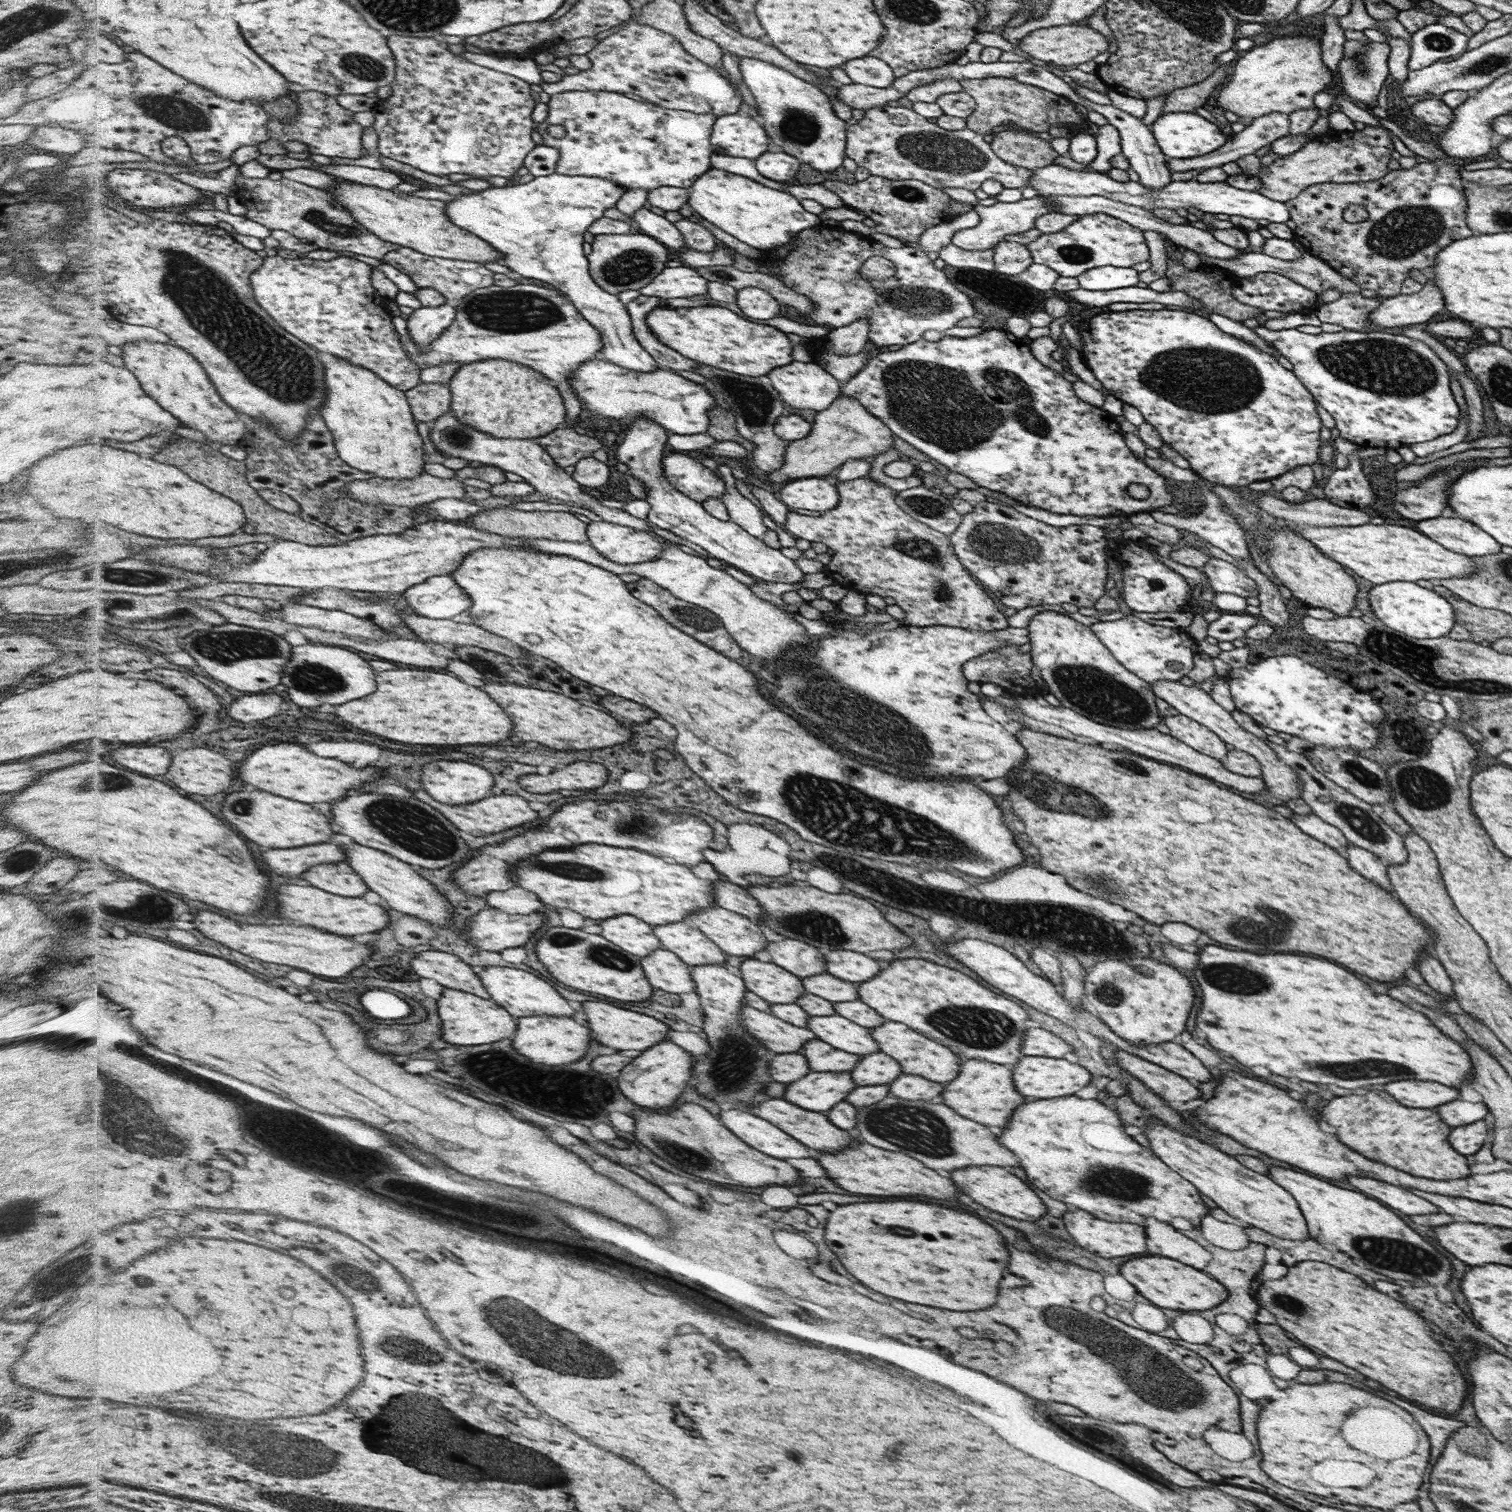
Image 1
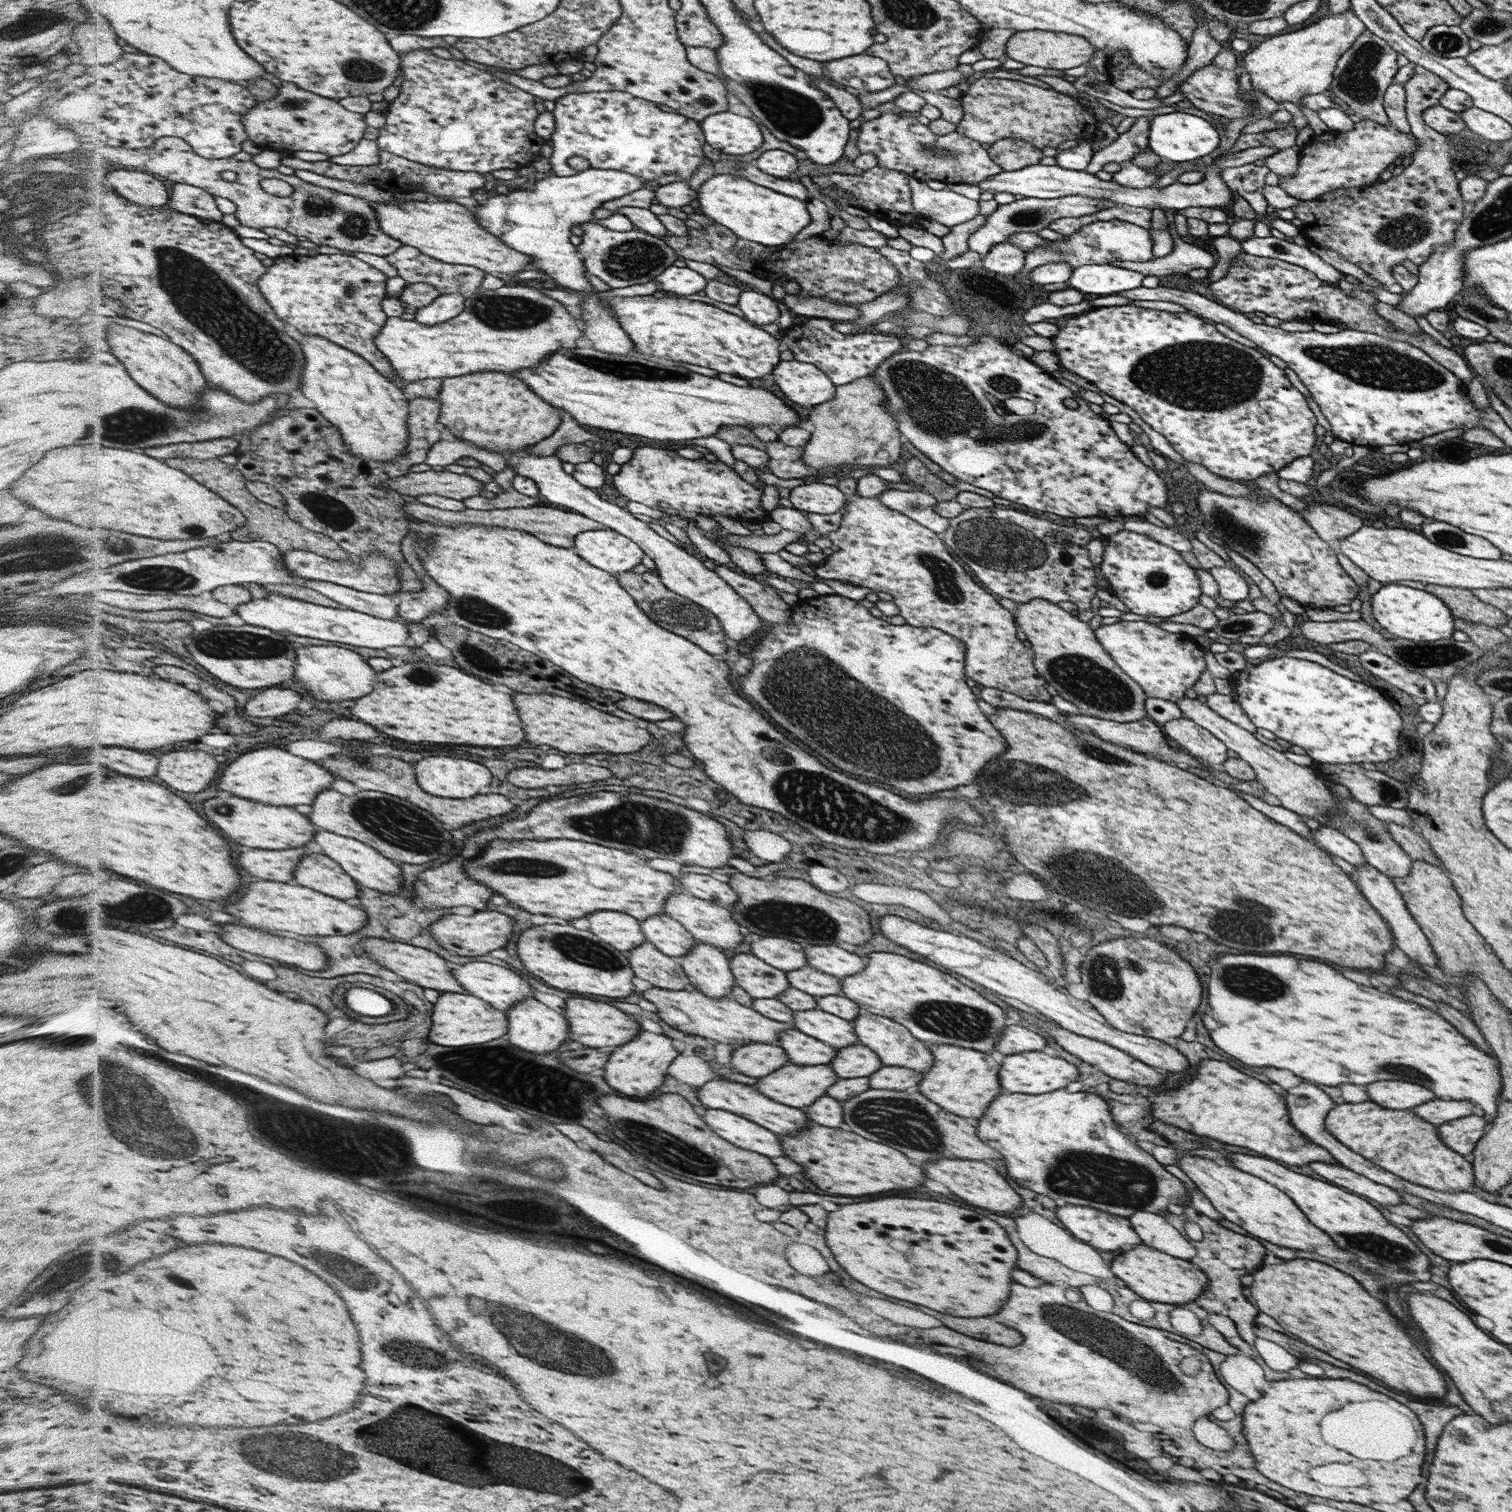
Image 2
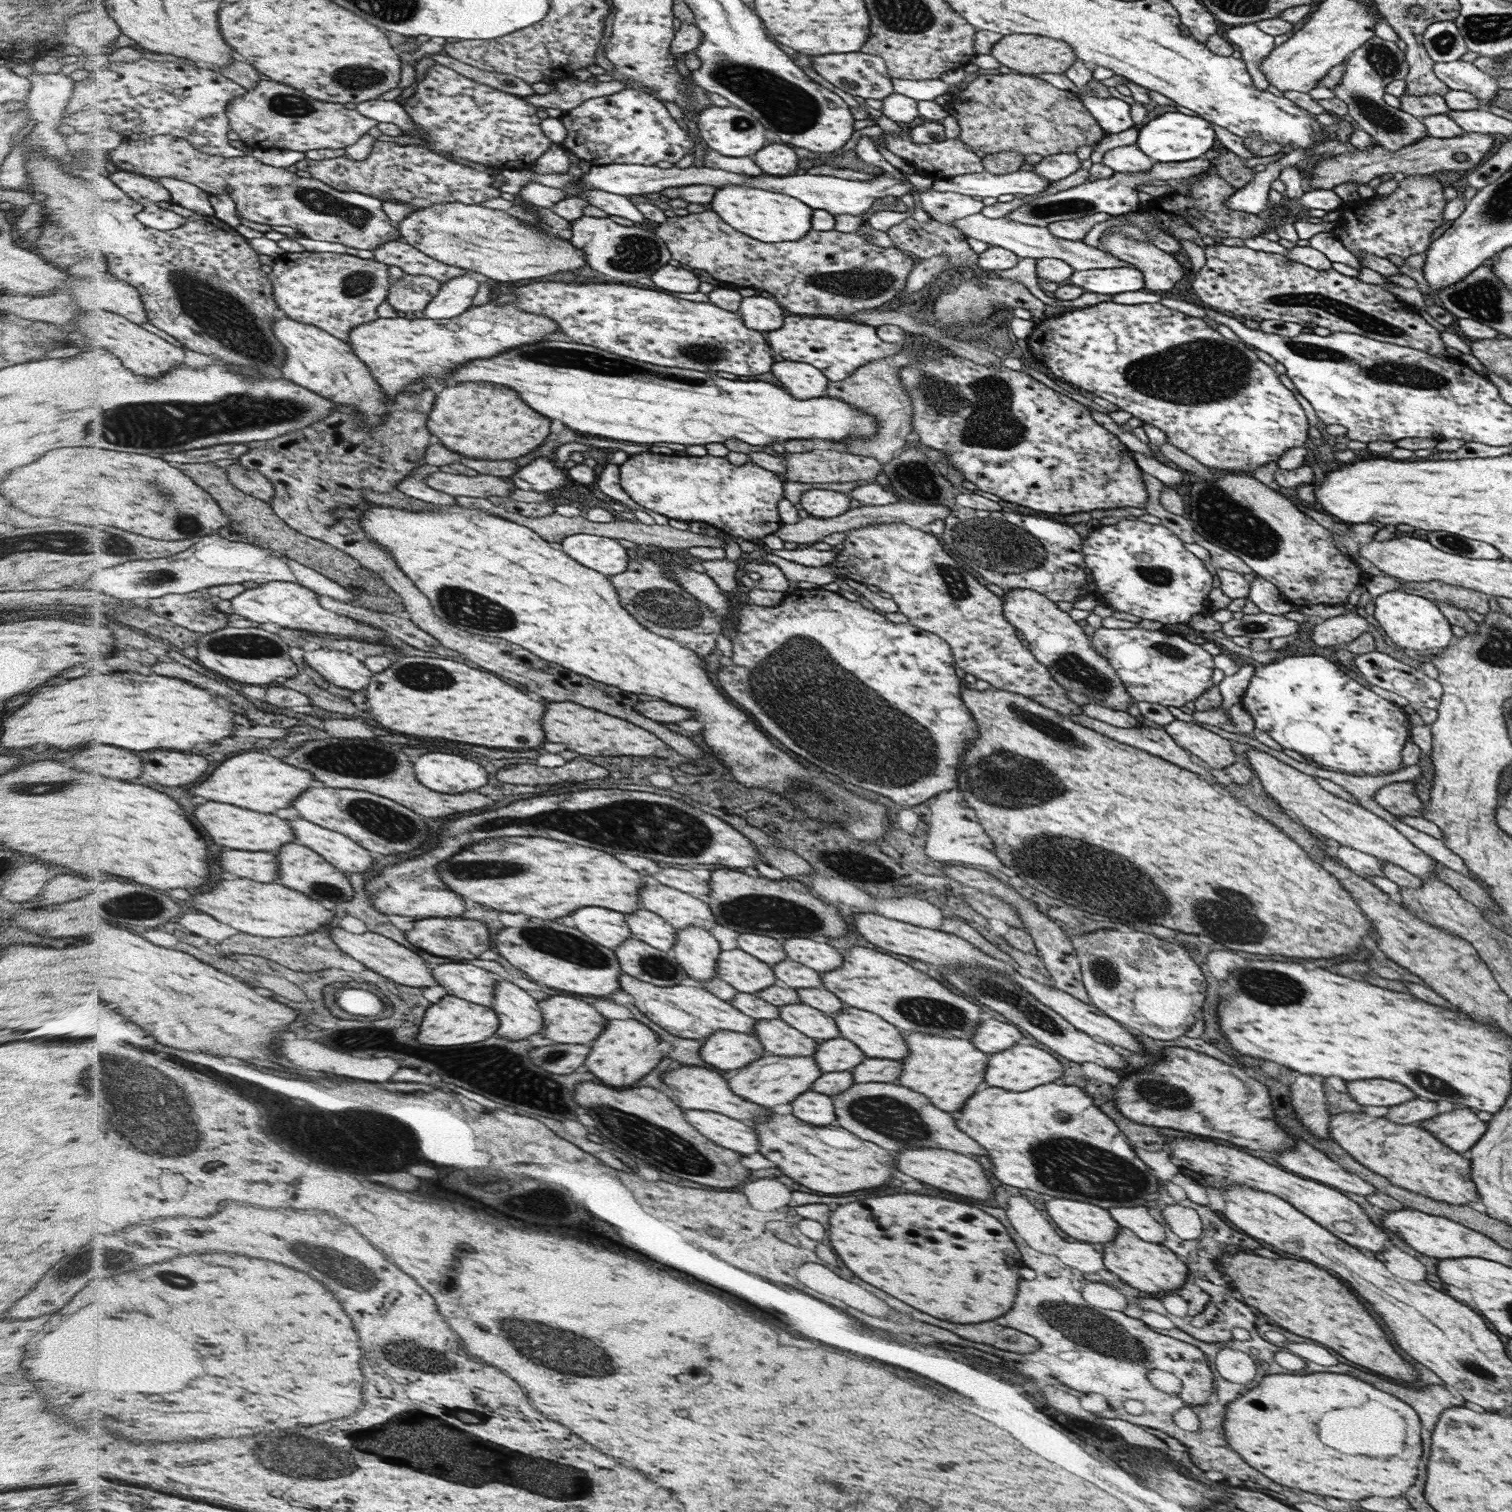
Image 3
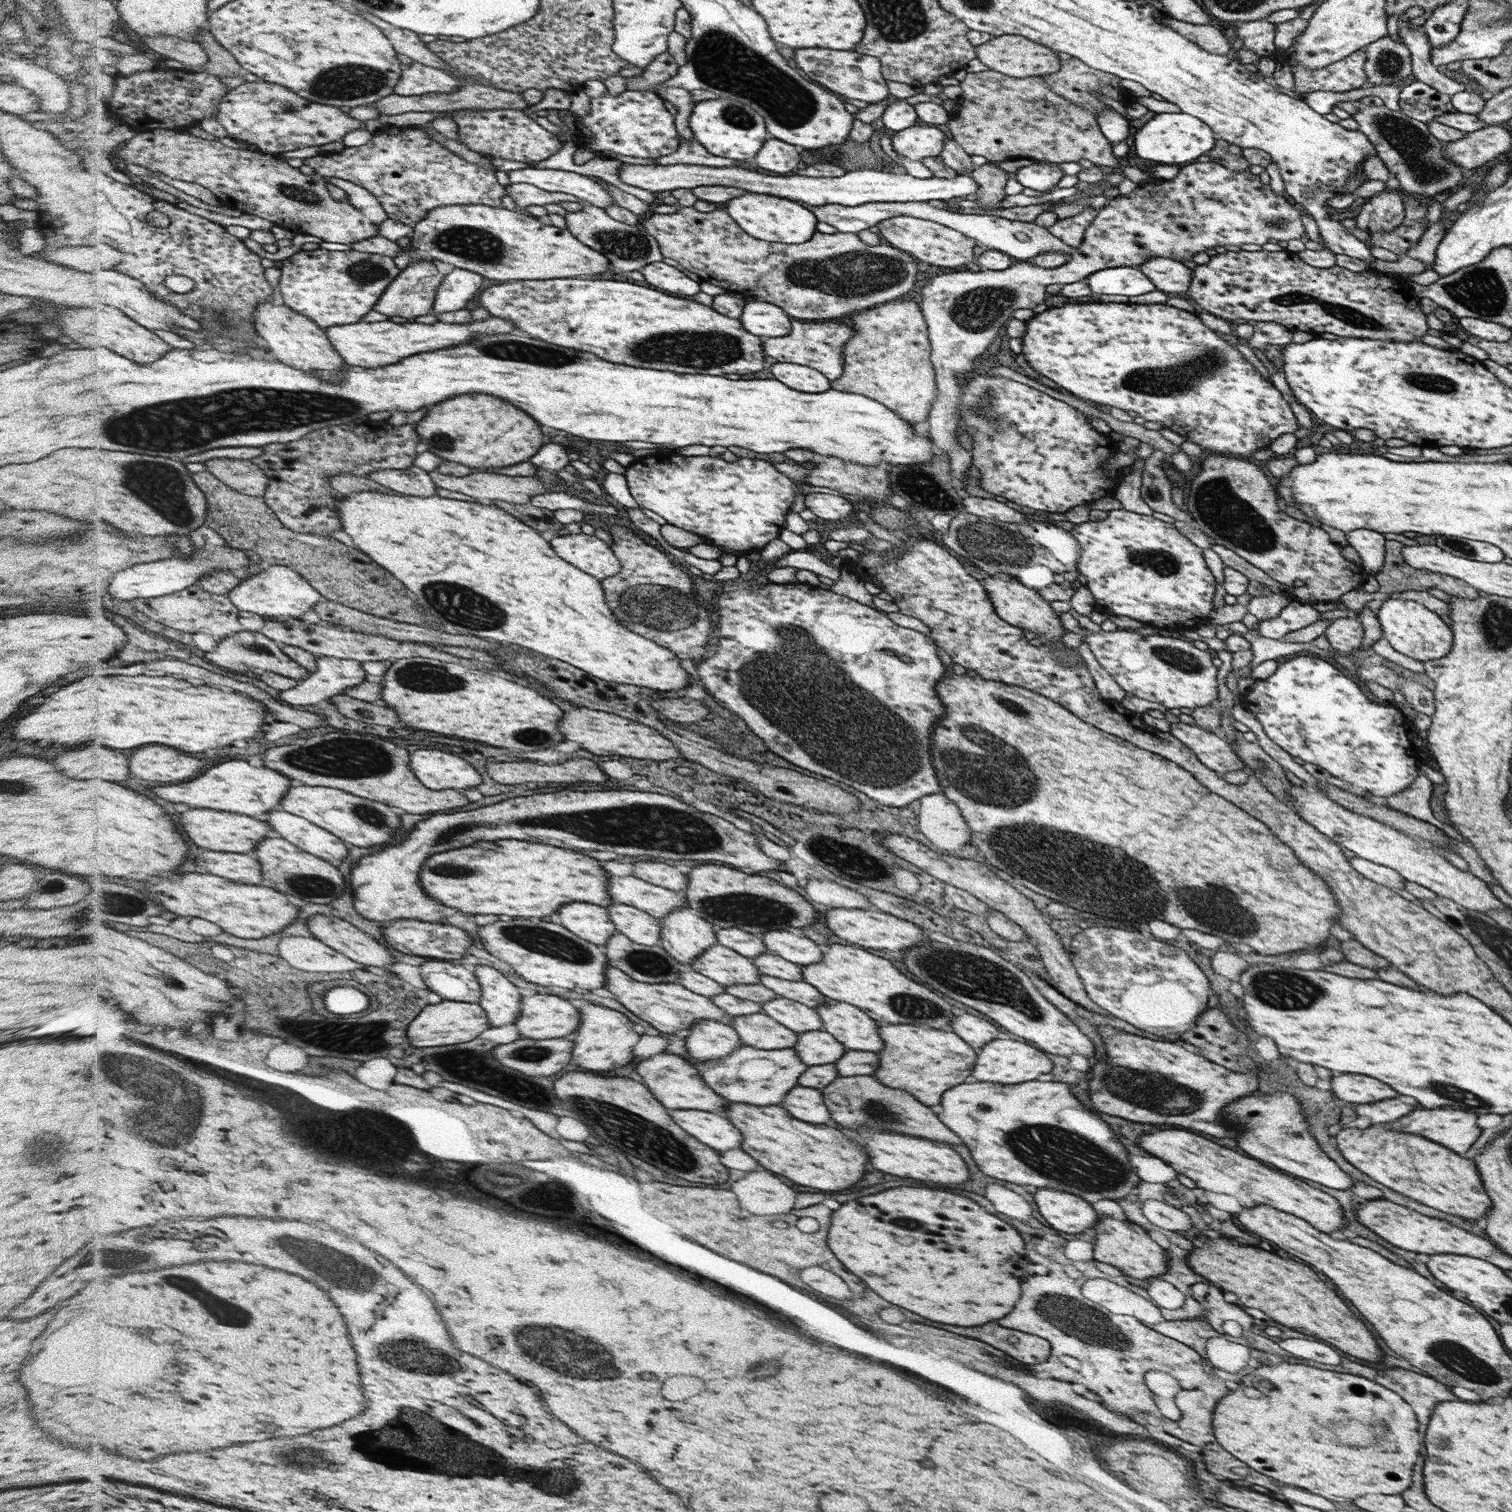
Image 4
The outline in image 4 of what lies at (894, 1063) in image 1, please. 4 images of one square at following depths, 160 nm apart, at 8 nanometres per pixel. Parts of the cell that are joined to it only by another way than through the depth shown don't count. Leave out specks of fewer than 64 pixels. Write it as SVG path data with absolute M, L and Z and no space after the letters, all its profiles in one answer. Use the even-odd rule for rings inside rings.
M814 1030L798 1037L793 1049L808 1067L835 1064L846 1053L846 1046L827 1031Z

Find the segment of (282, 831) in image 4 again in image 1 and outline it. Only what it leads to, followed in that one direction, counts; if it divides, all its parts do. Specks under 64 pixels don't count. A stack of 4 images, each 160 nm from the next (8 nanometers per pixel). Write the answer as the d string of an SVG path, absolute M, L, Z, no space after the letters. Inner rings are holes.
M360 843L344 844L343 850L346 850L345 860L352 862L351 867L356 874L363 878L370 890L380 894L390 908L438 926L449 926L454 912L453 904L448 901L445 894L438 892L432 883L424 879L417 868L385 852L362 846Z

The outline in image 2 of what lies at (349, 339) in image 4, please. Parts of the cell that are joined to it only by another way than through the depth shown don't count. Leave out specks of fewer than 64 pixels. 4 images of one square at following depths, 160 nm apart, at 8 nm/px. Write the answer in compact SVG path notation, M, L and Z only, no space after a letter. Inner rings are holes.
M506 285L498 290L470 294L465 300L464 310L456 318L440 324L425 325L416 319L388 317L386 325L375 336L375 345L383 351L388 362L391 362L391 367L399 376L399 380L407 385L426 378L443 380L487 370L510 373L510 370L514 372L518 368L532 368L549 354L556 353L558 349L576 347L576 339L582 336L583 332L580 320L559 301L546 297L534 287Z

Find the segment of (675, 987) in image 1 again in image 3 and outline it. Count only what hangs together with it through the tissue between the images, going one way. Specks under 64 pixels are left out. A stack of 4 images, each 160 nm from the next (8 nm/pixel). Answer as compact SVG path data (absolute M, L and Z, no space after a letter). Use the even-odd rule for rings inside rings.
M630 937L623 944L618 945L614 951L619 958L622 972L639 978L644 982L663 987L682 985L689 982L686 971L678 965L672 952L662 952L634 937Z

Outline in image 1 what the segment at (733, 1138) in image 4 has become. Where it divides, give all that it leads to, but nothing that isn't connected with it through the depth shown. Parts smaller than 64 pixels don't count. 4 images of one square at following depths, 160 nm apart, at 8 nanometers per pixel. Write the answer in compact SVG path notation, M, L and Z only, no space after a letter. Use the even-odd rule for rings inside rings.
M723 1107L719 1119L738 1138L756 1146L756 1150L764 1150L764 1154L772 1154L772 1158L788 1160L788 1158L810 1158L812 1150L784 1134L780 1127L774 1126L767 1119L740 1109Z

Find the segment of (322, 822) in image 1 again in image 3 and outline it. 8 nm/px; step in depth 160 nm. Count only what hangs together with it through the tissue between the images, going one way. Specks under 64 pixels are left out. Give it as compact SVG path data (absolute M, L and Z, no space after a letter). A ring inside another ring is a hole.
M210 801L196 810L196 818L204 830L210 830L214 842L250 852L272 852L282 846L294 843L297 834L289 820L284 820L276 814L264 814L256 810L244 810L242 806L232 806L226 802Z

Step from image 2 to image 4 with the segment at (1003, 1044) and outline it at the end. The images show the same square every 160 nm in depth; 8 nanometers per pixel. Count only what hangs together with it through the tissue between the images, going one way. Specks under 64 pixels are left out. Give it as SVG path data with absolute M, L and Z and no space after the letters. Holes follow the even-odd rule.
M966 1012L951 1020L951 1031L976 1050L982 1049L991 1040L1000 1038L1000 1030L996 1025Z

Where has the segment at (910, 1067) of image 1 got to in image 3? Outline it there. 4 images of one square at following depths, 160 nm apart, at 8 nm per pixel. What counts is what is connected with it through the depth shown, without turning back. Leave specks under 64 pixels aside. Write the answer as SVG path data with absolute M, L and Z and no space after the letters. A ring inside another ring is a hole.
M847 1007L845 1010L832 1014L832 1017L839 1025L840 1036L856 1043L856 1046L859 1046L860 1050L864 1051L864 1054L868 1057L897 1061L907 1057L909 1050L907 1042L903 1039L903 1032L900 1032L894 1023L888 1022L880 1015L854 1007Z

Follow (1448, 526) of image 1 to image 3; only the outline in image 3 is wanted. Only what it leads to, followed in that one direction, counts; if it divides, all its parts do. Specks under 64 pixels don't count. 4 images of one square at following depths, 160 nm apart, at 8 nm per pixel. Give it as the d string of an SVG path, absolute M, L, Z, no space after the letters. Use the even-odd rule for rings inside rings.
M1430 532L1427 541L1438 550L1470 559L1499 560L1501 553L1486 542L1466 540L1460 536L1450 536L1446 532Z

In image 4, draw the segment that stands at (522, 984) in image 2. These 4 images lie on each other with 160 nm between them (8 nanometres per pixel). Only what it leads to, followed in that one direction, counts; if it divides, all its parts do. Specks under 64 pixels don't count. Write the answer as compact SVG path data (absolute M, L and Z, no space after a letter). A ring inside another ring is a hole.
M430 959L419 965L427 988L454 1002L479 1002L481 990L472 968L449 961Z

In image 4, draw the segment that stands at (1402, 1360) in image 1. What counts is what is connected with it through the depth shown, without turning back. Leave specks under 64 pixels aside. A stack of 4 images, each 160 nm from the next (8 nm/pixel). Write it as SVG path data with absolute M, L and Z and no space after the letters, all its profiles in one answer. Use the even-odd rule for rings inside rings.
M1210 1238L1208 1244L1210 1246L1200 1248L1197 1247L1198 1242L1195 1242L1187 1256L1189 1267L1224 1292L1234 1292L1240 1298L1240 1306L1258 1308L1272 1320L1308 1336L1316 1336L1318 1340L1324 1340L1350 1356L1368 1362L1378 1362L1382 1358L1382 1350L1378 1348L1374 1334L1354 1316L1344 1300L1340 1300L1340 1296L1330 1290L1328 1284L1312 1268L1260 1248L1240 1246L1226 1238ZM1212 1260L1218 1268L1212 1268Z

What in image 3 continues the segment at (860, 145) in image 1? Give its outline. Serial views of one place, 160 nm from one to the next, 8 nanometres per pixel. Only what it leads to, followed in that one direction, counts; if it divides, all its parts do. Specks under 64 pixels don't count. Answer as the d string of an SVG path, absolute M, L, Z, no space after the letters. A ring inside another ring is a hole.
M907 127L900 134L884 132L886 148L896 156L900 156L908 164L918 171L926 173L926 176L934 179L952 178L963 174L979 173L984 171L982 158L978 157L975 150L962 142L959 138L945 138L942 142L930 144L916 144L911 141L911 128Z

